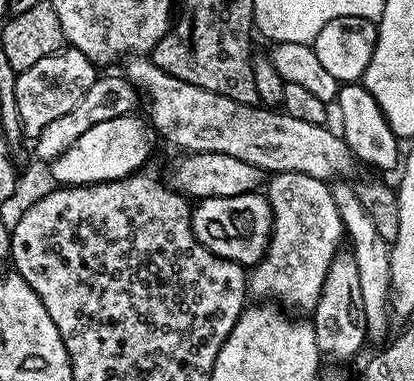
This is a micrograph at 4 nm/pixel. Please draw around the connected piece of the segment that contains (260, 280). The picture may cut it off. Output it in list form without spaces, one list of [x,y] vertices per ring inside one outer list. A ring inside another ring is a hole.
[[[278,173],[267,178],[266,196],[272,208],[272,237],[264,258],[247,274],[248,293],[256,299],[271,299],[288,311],[311,311],[318,303],[318,295],[322,295],[330,263],[346,241],[332,190],[310,175]]]

